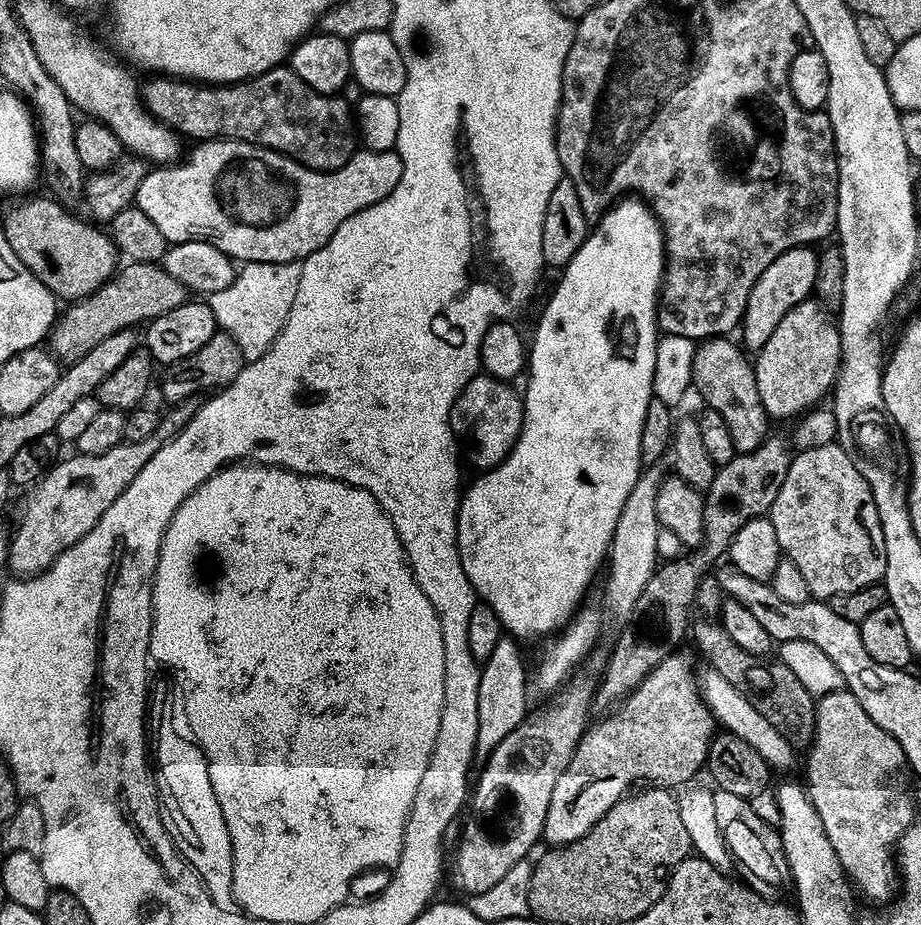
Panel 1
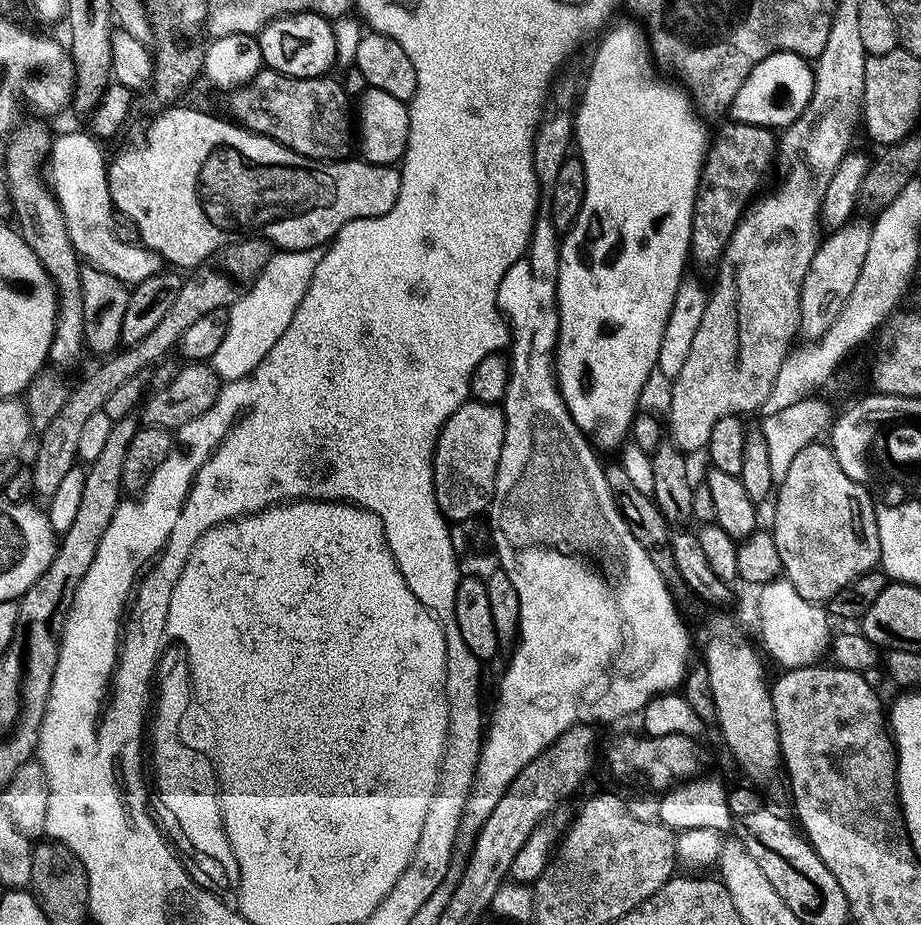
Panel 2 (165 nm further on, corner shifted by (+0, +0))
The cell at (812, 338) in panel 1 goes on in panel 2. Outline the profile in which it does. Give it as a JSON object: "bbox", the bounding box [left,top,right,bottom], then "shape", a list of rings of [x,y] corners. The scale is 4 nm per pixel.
{"bbox":[798,220,872,341],"shape":[[[855,220],[835,229],[828,234],[832,236],[826,237],[825,240],[823,237],[817,243],[814,258],[810,260],[810,270],[806,270],[806,278],[800,287],[798,332],[801,337],[809,336],[809,341],[817,341],[826,334],[827,328],[843,310],[844,303],[858,279],[860,267],[866,259],[872,225],[868,220]]]}

